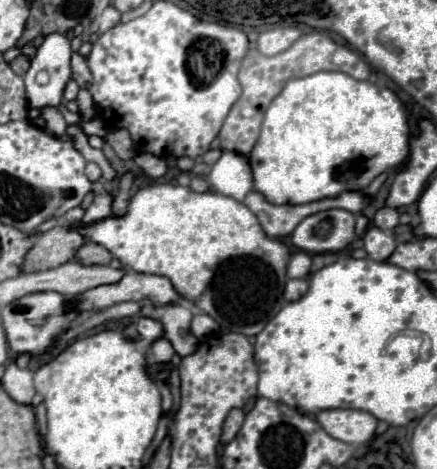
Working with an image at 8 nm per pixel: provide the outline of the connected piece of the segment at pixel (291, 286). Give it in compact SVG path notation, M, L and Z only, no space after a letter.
M304 278L302 280L288 280L286 290L284 290L284 298L288 302L294 302L294 300L302 298L306 294L306 290L308 290L308 280L304 280Z

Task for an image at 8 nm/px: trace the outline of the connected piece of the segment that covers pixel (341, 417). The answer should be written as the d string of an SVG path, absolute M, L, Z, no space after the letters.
M322 410L316 420L332 438L354 446L368 442L378 426L378 420L362 410Z

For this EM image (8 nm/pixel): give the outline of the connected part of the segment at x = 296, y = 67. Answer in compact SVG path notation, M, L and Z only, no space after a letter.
M320 30L304 34L302 38L298 38L298 42L294 42L294 46L290 46L290 50L276 54L276 56L264 56L264 54L258 54L258 50L250 50L246 54L246 58L242 60L242 68L238 74L238 80L242 84L242 96L236 100L236 104L232 106L230 114L226 116L226 120L222 124L222 130L218 136L220 148L248 156L248 152L252 150L252 146L258 140L264 112L266 112L268 104L284 88L284 84L292 78L310 76L310 74L316 74L322 70L344 72L356 80L368 80L368 74L370 74L368 62L358 52L334 42L328 34L324 34Z

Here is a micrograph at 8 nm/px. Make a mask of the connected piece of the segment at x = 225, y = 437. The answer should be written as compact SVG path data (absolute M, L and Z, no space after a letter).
M240 408L230 410L230 414L228 414L226 422L224 422L224 428L222 428L222 438L220 438L220 440L222 440L222 444L230 442L230 440L238 434L238 430L240 430L242 422L244 422L244 412L242 412Z

